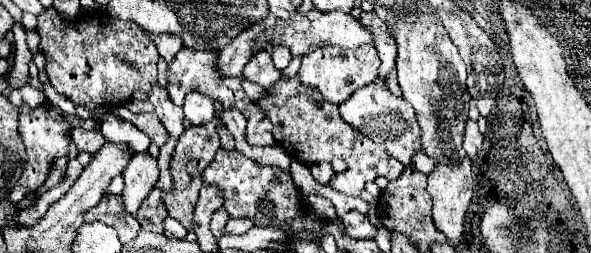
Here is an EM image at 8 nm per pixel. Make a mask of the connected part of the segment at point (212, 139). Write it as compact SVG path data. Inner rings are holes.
M213 119L205 125L185 129L177 141L177 147L175 147L175 153L171 159L171 175L173 175L175 191L169 193L169 201L165 205L167 205L169 217L177 219L187 231L191 231L191 227L193 227L193 211L195 211L195 203L199 197L199 189L201 189L201 171L213 161L217 149L221 147L219 135L217 135L217 125L219 125L219 121Z

